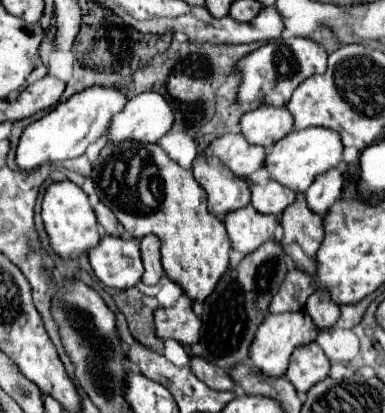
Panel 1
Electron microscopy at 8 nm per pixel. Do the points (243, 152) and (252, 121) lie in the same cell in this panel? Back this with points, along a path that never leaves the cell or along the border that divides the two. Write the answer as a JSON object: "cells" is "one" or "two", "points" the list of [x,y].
{"cells":"two","points":[[239,130],[241,134],[244,135],[244,137],[247,139],[248,143],[251,143],[252,145],[262,146],[268,149]]}

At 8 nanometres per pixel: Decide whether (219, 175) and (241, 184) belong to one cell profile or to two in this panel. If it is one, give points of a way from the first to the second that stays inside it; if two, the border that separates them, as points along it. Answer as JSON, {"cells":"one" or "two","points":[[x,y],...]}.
{"cells":"one","points":[[229,185]]}

